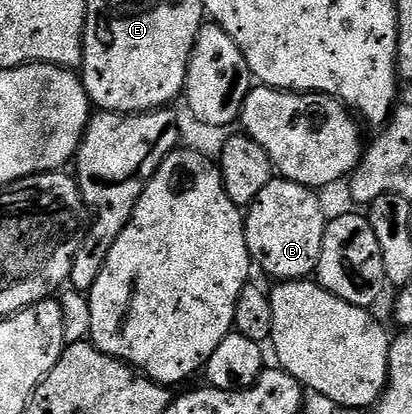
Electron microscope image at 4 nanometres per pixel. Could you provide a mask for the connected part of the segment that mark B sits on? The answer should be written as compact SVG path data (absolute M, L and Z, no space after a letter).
M284 179L271 180L245 213L247 249L252 262L275 277L276 282L310 278L319 266L327 223L322 215L319 194L314 188Z

